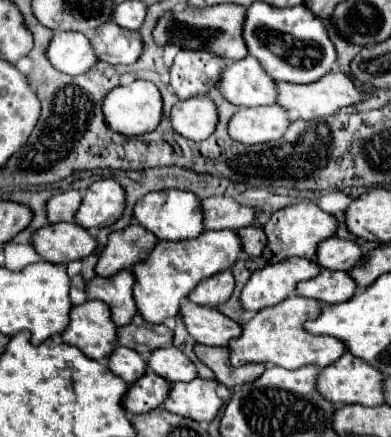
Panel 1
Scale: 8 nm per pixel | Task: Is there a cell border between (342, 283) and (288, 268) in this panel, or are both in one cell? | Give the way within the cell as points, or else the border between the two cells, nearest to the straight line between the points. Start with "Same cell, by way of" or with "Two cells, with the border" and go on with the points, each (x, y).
Two cells, with the border (295, 293), (295, 289), (297, 288), (297, 285), (300, 282), (316, 277), (321, 272), (322, 268)

